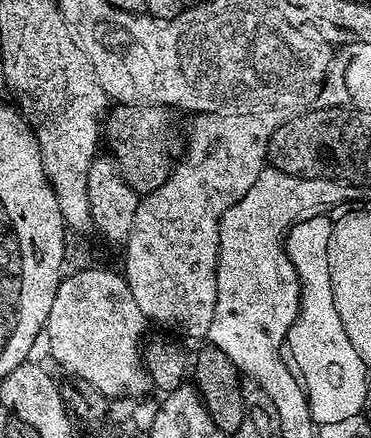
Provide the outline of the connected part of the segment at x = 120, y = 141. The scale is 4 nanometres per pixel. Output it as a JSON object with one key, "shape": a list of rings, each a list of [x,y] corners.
{"shape":[[[114,103],[108,109],[107,115],[103,120],[103,140],[111,153],[112,159],[117,165],[118,172],[138,194],[153,192],[173,172],[175,163],[175,152],[173,156],[173,120],[170,109],[162,108],[160,104],[119,104]]]}

